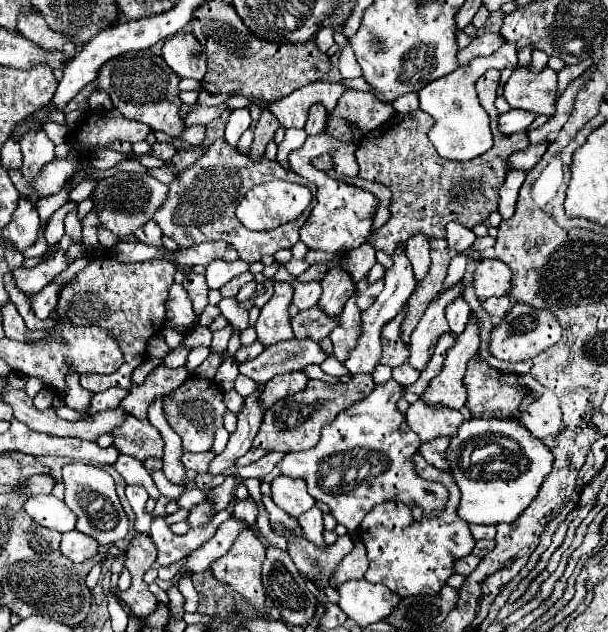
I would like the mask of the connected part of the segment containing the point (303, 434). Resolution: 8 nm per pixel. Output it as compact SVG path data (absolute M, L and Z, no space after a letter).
M362 374L352 376L348 382L336 382L336 384L314 380L306 386L302 394L294 394L294 398L274 404L270 408L270 414L264 414L258 436L254 438L254 446L266 450L278 450L278 452L310 450L318 444L322 428L332 424L342 410L366 398L370 390L374 390L372 376L362 376Z

